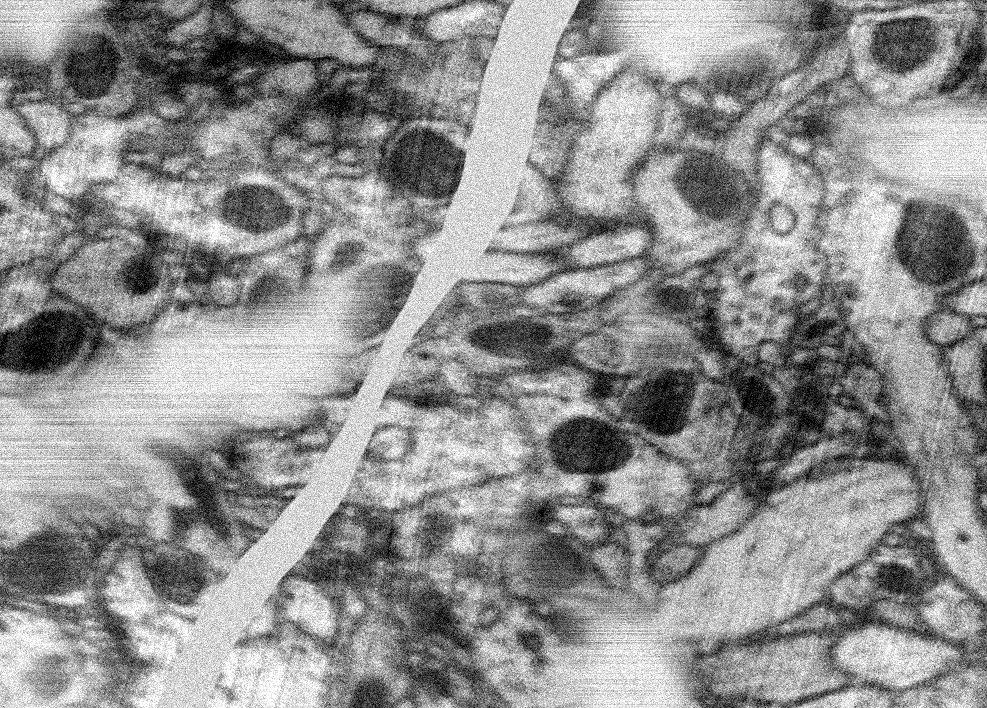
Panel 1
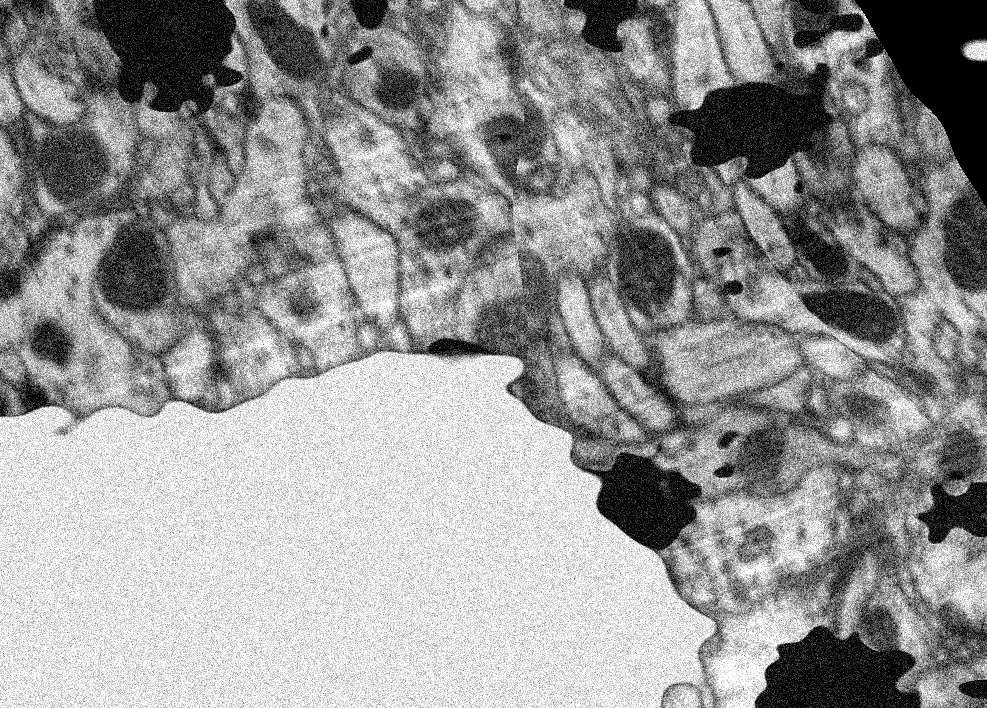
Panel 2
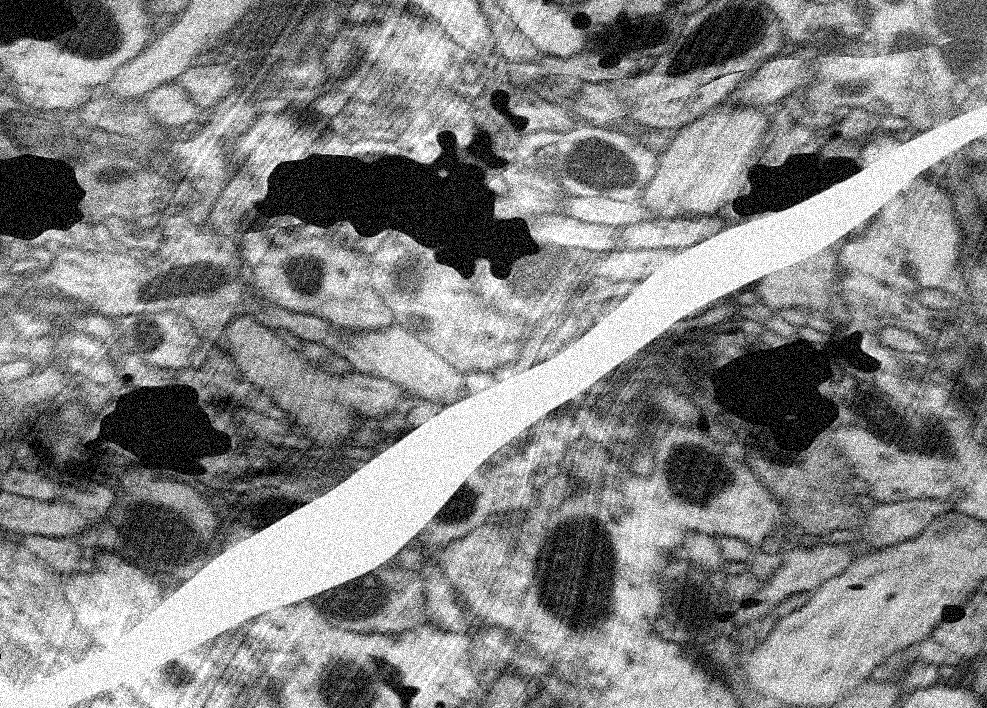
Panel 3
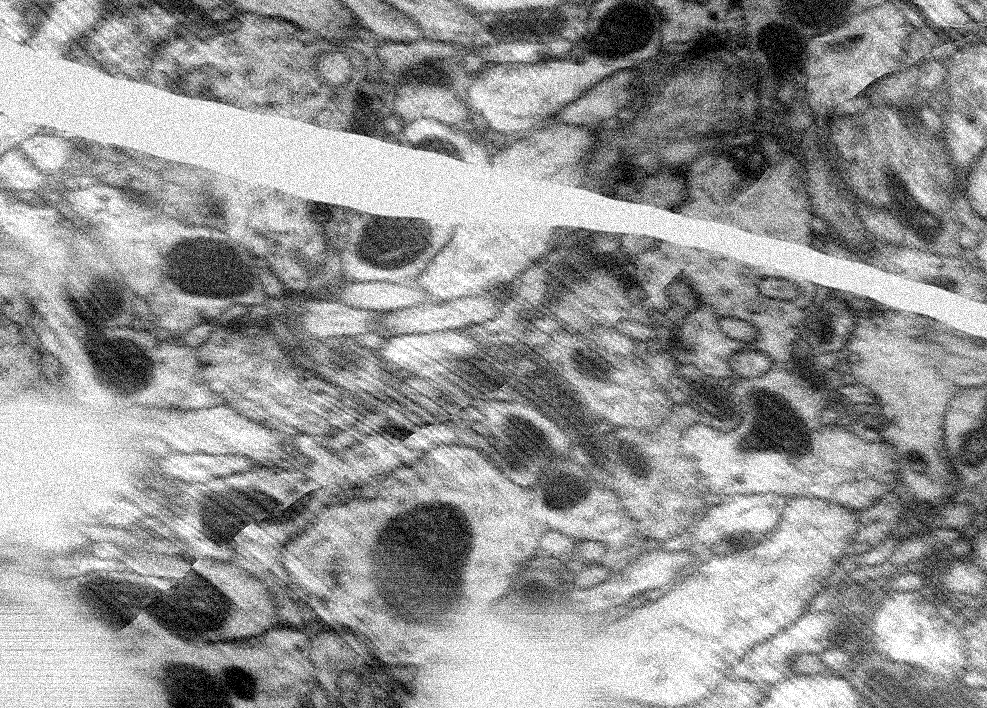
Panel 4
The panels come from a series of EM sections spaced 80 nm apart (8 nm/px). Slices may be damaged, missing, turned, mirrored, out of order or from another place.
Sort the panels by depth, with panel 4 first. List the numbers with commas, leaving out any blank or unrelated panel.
4, 3, 2, 1

